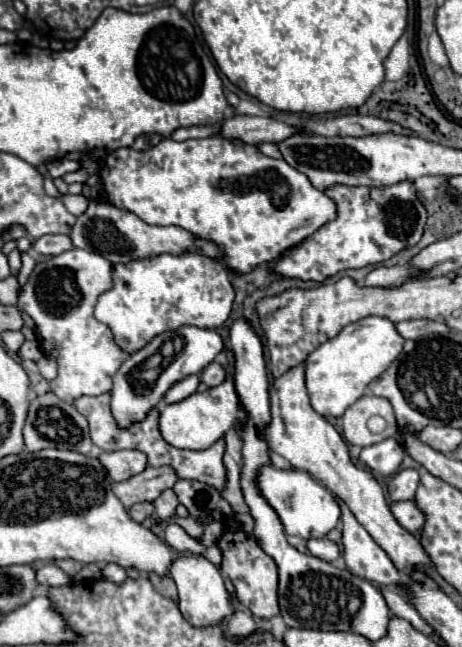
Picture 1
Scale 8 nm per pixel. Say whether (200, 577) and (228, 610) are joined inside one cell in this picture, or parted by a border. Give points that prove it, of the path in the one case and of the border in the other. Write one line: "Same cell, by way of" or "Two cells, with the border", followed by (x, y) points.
Same cell, by way of (214, 593)

